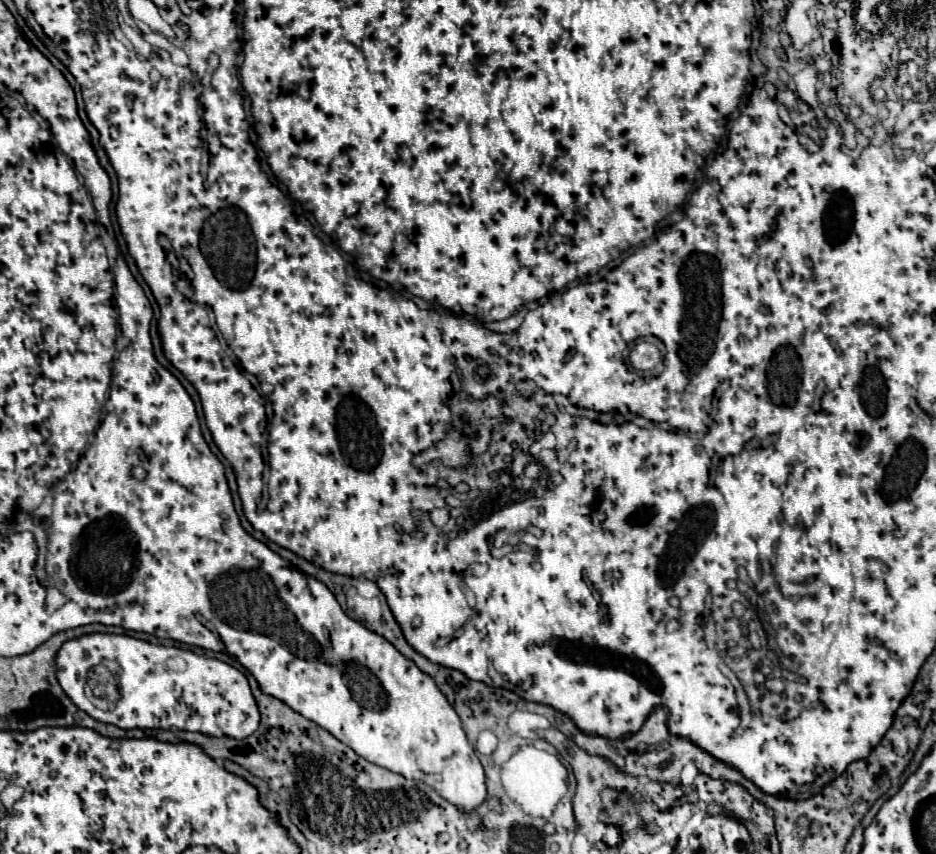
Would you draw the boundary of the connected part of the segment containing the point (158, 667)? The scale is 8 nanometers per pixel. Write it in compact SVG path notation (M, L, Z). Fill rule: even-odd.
M84 635L84 639L72 639L64 643L60 649L60 655L56 655L56 665L58 665L58 679L60 685L64 687L64 693L80 707L86 711L90 717L112 723L120 729L182 729L182 731L198 731L210 737L232 737L232 739L246 739L258 729L260 723L260 713L256 707L256 701L252 697L250 685L246 677L234 669L232 665L194 655L190 651L178 649L178 647L164 647L164 645L152 645L128 635ZM102 659L112 659L122 667L120 683L122 683L122 697L116 705L114 711L102 711L96 709L84 695L84 683L86 683L86 673L90 667L98 665Z

